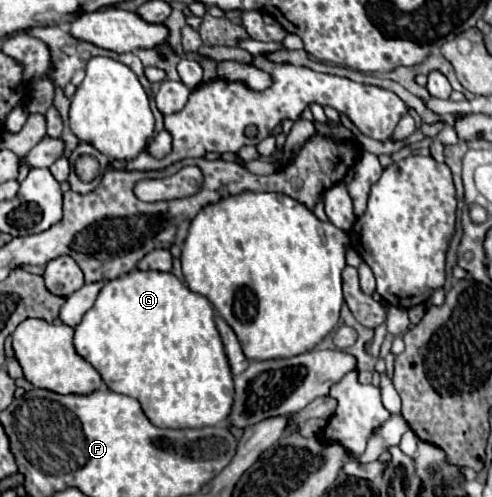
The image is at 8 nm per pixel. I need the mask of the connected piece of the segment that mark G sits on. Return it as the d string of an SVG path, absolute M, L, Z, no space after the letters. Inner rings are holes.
M135 269L119 279L107 281L95 305L75 327L73 345L75 351L95 367L111 391L135 397L155 427L209 427L223 423L231 413L233 375L215 327L213 307L203 295L189 291L173 273Z

